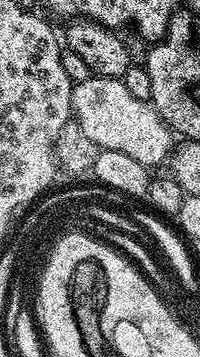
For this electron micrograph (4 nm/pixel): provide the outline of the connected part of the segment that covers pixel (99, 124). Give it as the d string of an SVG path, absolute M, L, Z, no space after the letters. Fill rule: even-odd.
M92 76L84 82L74 83L71 87L71 113L81 131L100 150L125 152L132 160L137 160L137 164L145 164L148 168L156 168L172 157L173 131L150 101L142 102L133 96L118 78Z

